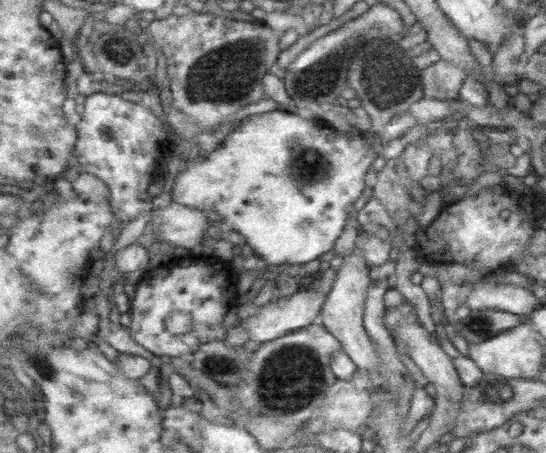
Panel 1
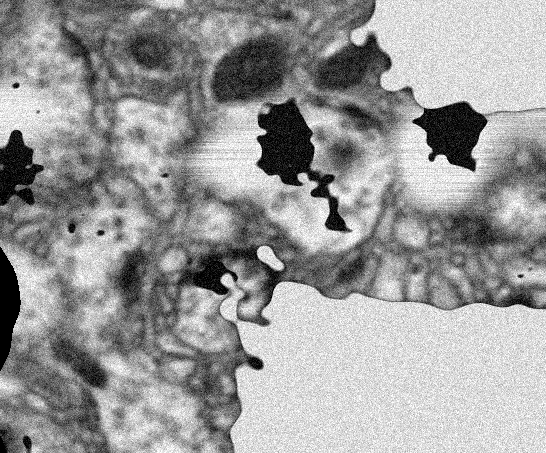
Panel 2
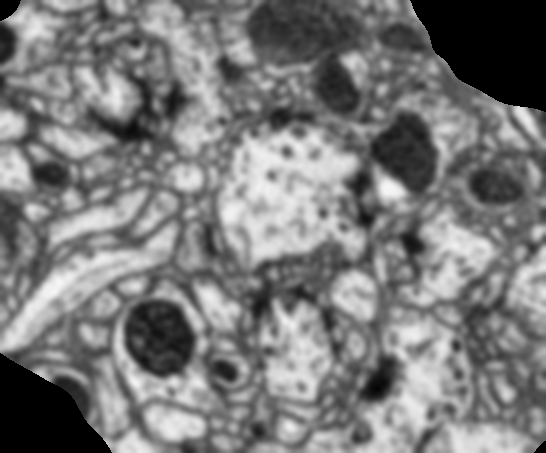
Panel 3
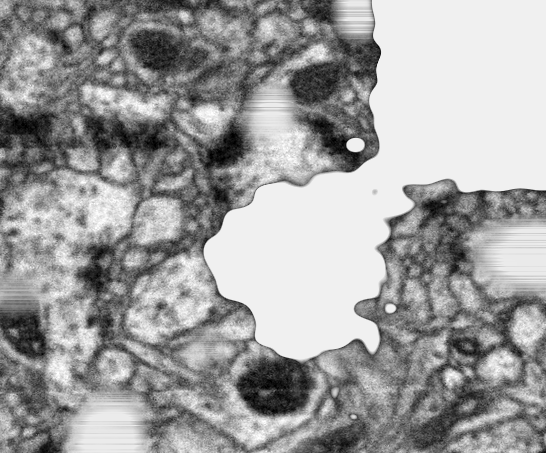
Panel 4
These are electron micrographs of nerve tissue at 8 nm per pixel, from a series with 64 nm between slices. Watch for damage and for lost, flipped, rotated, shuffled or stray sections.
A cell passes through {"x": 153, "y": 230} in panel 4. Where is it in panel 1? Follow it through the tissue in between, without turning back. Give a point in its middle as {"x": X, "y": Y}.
{"x": 181, "y": 225}

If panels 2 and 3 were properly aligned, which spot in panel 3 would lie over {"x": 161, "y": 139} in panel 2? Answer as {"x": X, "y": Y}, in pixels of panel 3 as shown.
{"x": 439, "y": 253}

